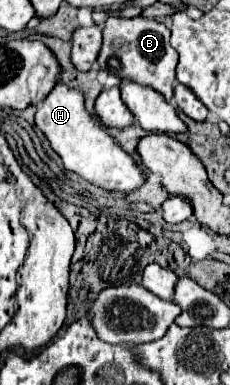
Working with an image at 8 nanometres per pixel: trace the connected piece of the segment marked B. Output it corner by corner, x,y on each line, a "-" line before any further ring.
108,17
102,31
102,49
98,55
98,65
110,75
122,79
128,77
138,81
140,85
152,87
166,101
170,101
174,95
178,53
170,45
170,29
156,19

